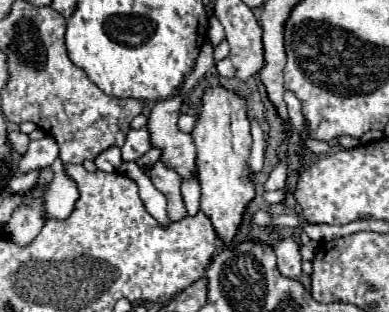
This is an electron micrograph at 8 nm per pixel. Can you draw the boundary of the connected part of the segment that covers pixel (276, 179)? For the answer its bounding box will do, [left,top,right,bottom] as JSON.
[265,143,287,191]

